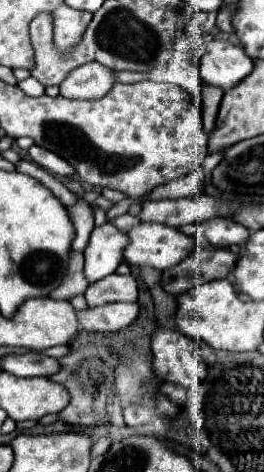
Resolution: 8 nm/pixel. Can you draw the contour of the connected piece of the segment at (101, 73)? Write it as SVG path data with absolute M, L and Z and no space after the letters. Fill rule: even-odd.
M87 62L71 70L59 88L61 88L61 96L91 100L105 96L113 84L115 84L113 70L103 68L101 64L95 62Z

